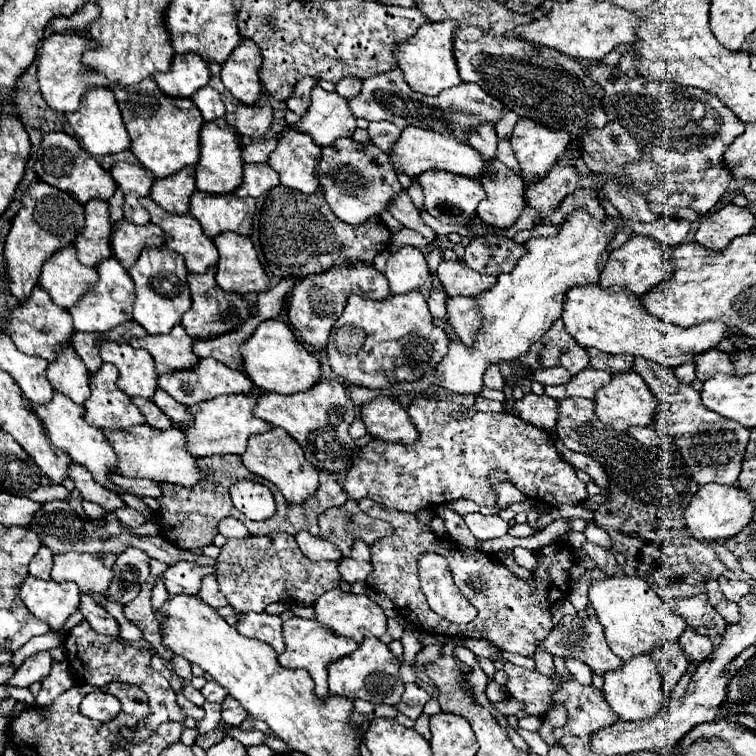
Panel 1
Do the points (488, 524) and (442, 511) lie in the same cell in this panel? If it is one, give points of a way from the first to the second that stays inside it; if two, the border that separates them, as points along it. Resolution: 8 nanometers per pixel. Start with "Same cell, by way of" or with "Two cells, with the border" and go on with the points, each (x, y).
Two cells, with the border (462, 516), (462, 519), (464, 519), (464, 523), (468, 526), (468, 529), (470, 529), (472, 535), (478, 541)

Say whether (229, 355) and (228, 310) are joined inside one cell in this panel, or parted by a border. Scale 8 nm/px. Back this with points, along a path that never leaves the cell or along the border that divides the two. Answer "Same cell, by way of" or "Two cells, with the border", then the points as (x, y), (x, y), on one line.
Two cells, with the border (195, 340), (211, 340), (211, 338), (232, 332), (235, 328), (239, 328), (243, 322), (250, 319), (250, 317), (253, 317), (254, 313)

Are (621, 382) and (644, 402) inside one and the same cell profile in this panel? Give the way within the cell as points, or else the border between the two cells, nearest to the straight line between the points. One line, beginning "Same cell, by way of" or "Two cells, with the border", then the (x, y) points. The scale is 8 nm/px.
Same cell, by way of (642, 408)

